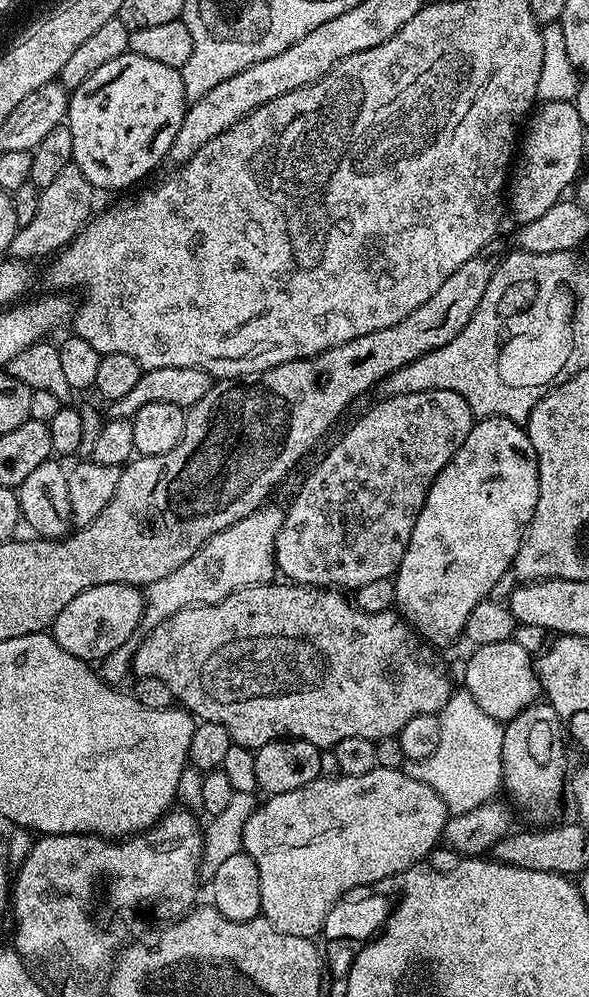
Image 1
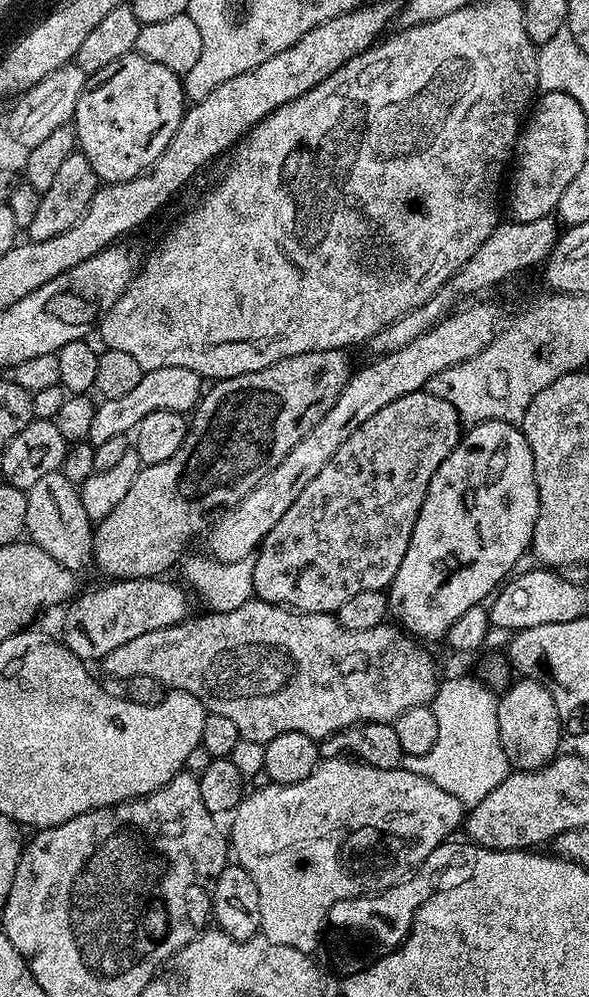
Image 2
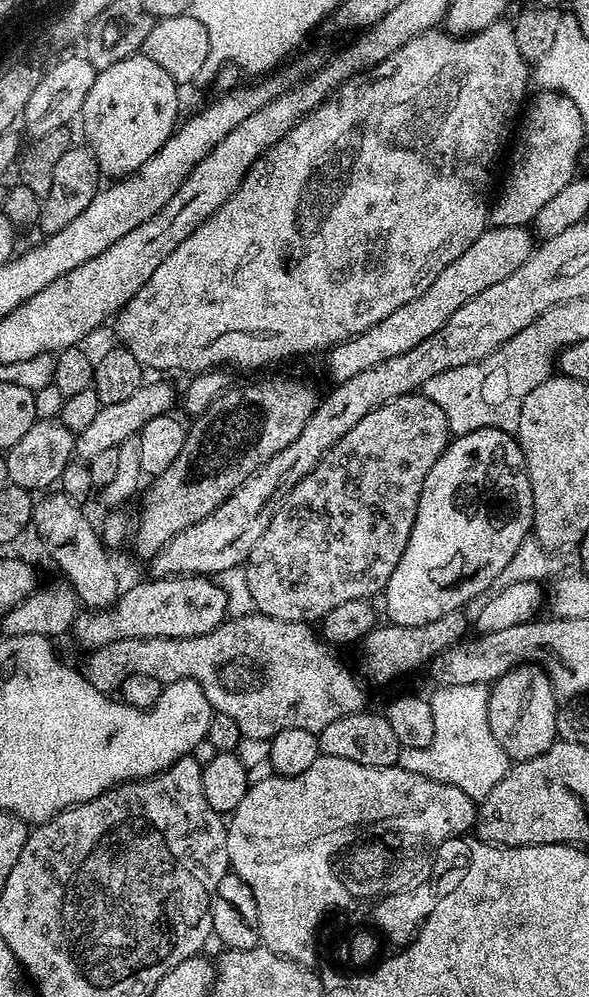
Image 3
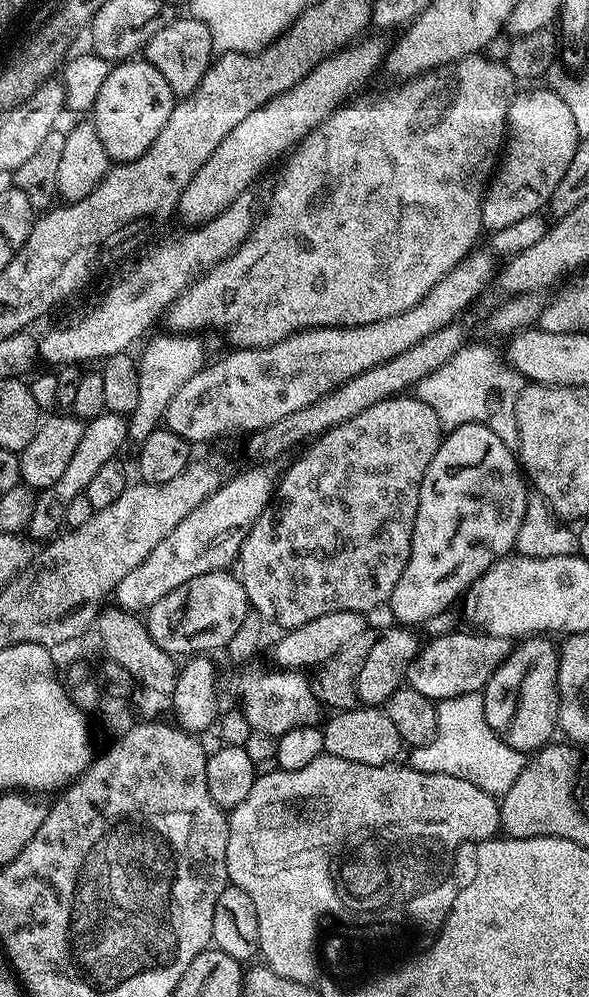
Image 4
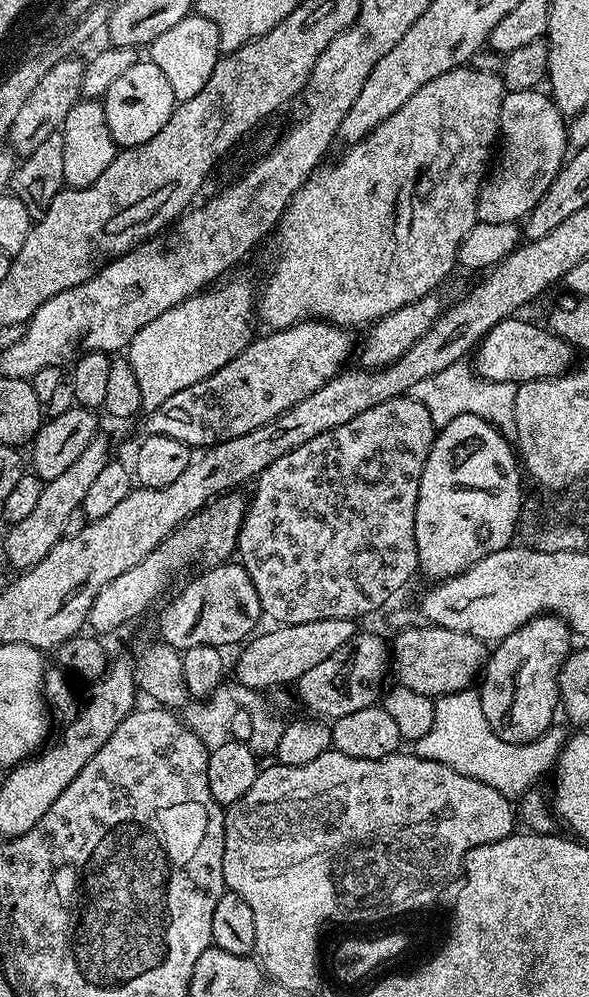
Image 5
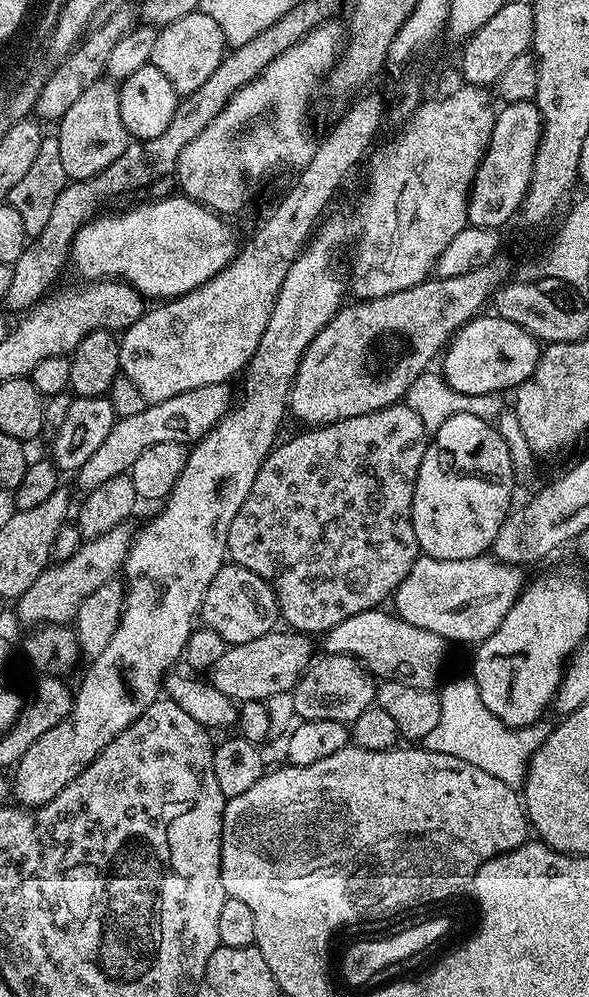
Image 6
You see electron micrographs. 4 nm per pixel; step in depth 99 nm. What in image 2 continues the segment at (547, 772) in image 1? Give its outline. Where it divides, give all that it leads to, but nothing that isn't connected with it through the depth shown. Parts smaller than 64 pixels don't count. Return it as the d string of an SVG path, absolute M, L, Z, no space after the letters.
M520 678L509 683L496 701L498 734L504 753L513 769L532 772L556 759L562 748L562 718L550 690L538 680Z

